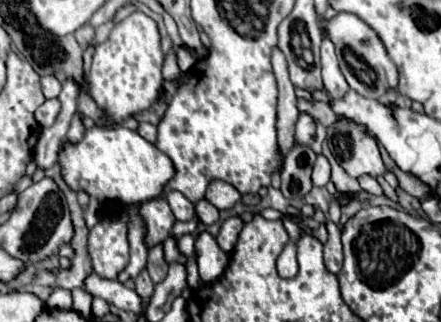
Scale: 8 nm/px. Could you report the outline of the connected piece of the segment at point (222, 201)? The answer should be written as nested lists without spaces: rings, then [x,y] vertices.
[[[212,181],[210,185],[208,185],[208,191],[206,191],[206,199],[216,207],[216,209],[220,209],[220,211],[224,211],[224,209],[232,209],[234,207],[234,203],[240,199],[242,195],[230,185],[230,183],[226,183],[226,181]]]

